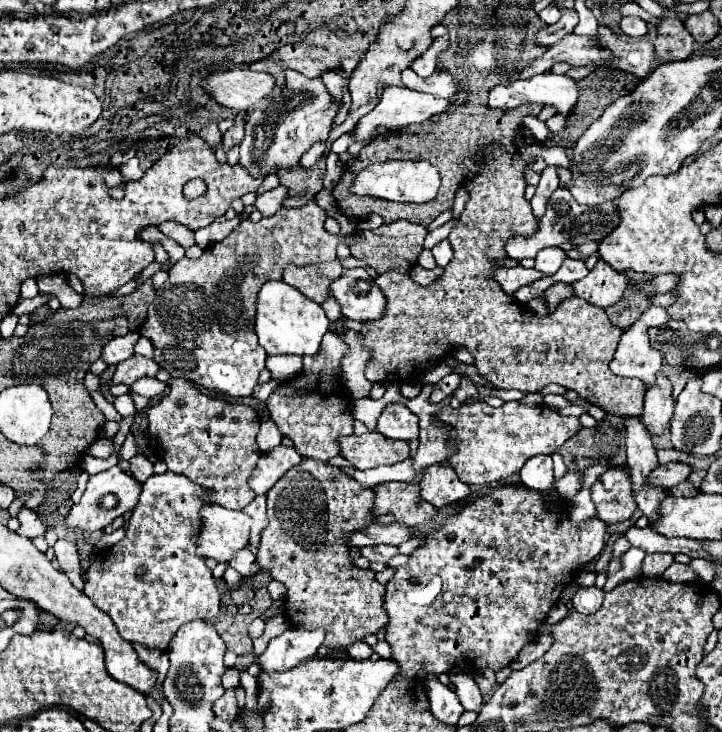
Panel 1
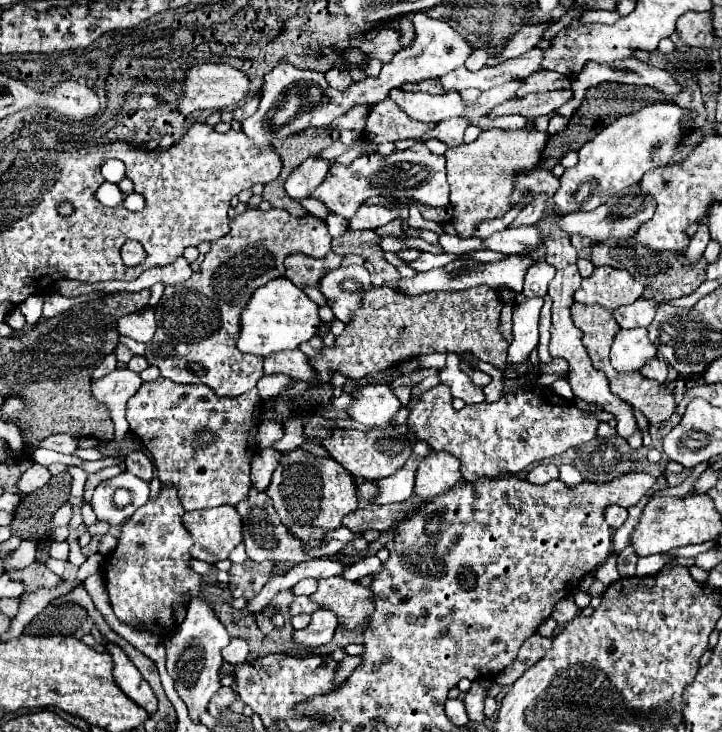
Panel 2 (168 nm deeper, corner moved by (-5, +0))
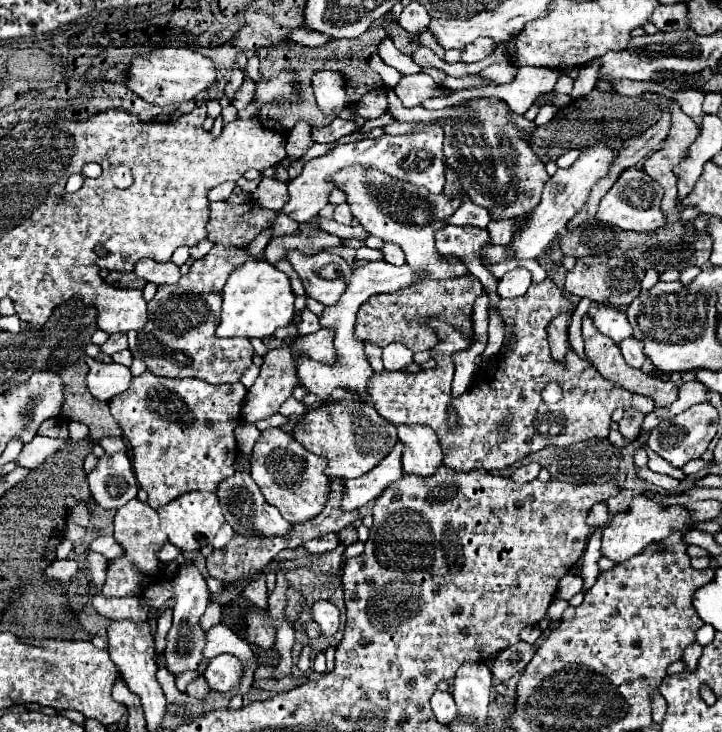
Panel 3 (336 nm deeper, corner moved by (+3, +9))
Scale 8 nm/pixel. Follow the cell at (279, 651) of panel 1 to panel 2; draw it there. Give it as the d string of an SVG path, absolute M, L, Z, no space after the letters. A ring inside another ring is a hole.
M321 608L313 614L313 620L311 624L305 628L305 630L297 630L295 632L295 642L301 644L301 646L323 646L323 644L329 644L333 634L335 634L335 628L337 628L337 618L331 610L327 608Z

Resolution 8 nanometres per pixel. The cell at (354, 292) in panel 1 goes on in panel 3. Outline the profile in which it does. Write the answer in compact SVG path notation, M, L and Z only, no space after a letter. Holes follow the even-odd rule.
M323 251L317 255L289 253L287 259L299 273L305 293L311 299L329 307L339 303L339 297L347 289L347 279L353 273L343 257Z

